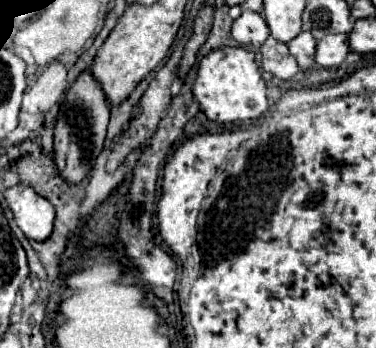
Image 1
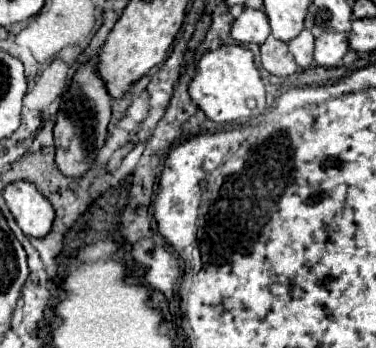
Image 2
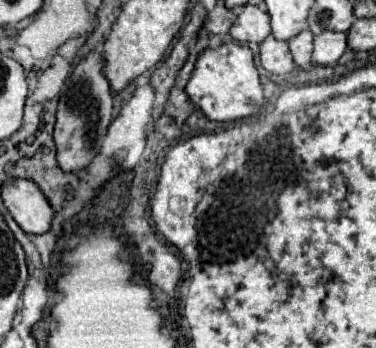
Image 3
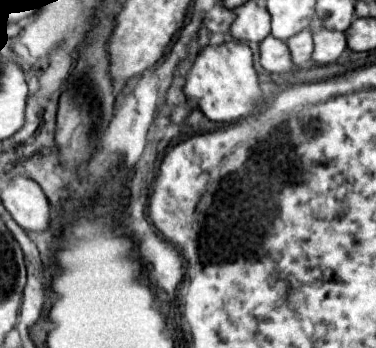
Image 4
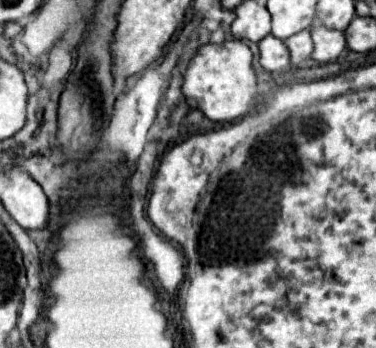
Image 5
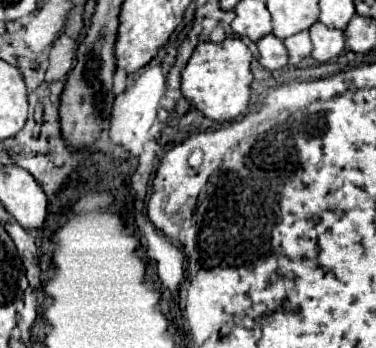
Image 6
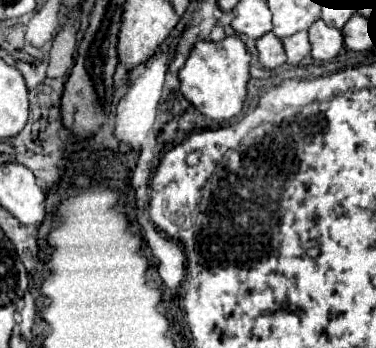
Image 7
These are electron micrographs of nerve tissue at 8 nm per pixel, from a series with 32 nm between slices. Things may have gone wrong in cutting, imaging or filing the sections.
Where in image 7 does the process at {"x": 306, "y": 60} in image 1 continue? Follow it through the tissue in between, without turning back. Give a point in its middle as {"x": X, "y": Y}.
{"x": 297, "y": 47}

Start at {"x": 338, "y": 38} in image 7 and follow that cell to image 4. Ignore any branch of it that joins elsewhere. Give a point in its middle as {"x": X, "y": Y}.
{"x": 328, "y": 46}

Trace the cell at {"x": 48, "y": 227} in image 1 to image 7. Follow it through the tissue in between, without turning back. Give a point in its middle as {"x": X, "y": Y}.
{"x": 14, "y": 185}

